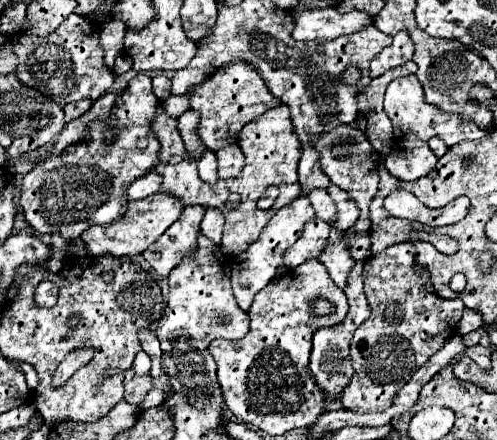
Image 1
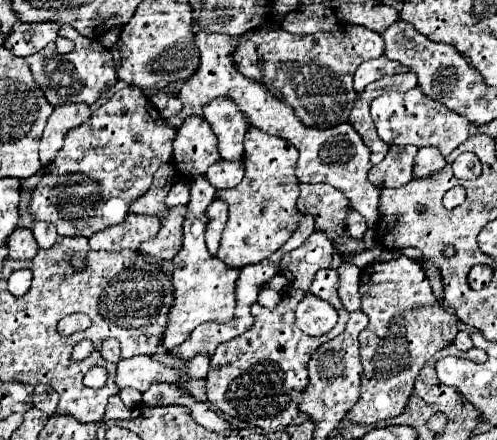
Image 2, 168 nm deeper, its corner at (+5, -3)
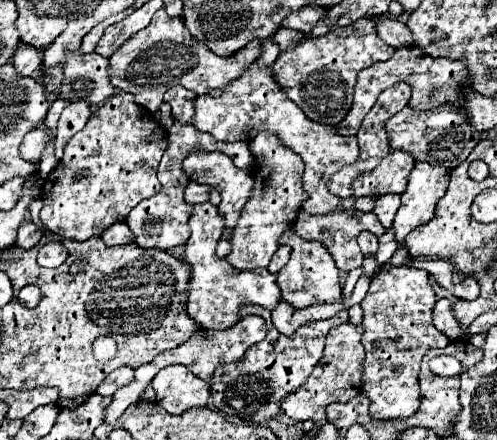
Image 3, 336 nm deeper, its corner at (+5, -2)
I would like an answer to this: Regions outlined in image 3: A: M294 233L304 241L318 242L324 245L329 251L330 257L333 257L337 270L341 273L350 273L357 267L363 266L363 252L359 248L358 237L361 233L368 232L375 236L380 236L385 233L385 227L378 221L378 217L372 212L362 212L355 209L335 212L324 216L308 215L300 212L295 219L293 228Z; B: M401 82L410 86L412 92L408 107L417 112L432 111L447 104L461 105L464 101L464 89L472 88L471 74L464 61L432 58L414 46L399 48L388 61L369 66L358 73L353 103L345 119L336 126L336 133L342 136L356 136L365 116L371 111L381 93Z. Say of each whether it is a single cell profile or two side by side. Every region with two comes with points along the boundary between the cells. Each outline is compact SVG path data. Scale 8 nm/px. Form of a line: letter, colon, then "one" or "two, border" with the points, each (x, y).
A: one
B: one

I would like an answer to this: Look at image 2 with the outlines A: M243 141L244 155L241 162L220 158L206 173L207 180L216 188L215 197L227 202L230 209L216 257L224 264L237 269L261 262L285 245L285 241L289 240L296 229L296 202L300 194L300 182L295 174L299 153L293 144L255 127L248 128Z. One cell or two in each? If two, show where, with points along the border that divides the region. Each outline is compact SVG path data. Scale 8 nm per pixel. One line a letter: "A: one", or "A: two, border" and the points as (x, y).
A: two, border (241, 161), (243, 164), (243, 175), (240, 182), (233, 187), (216, 190)

